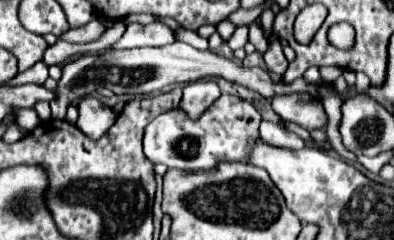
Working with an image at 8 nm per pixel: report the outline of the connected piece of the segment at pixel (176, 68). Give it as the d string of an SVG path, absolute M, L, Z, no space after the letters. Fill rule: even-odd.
M180 41L174 45L166 45L166 47L142 47L142 49L124 49L124 51L110 49L102 55L82 55L82 57L76 57L74 61L68 61L62 65L62 77L54 91L56 99L50 101L52 119L64 119L68 105L92 95L98 87L108 87L116 95L146 95L152 91L160 91L162 87L172 85L172 83L192 83L192 81L198 81L198 79L204 79L210 75L220 75L228 81L236 81L248 89L258 91L264 97L274 97L274 95L284 95L284 93L300 93L300 91L314 93L314 97L318 97L318 85L320 85L320 83L310 85L302 77L290 85L284 85L282 81L274 83L266 69L238 67L234 61L228 61L212 51L198 51Z

